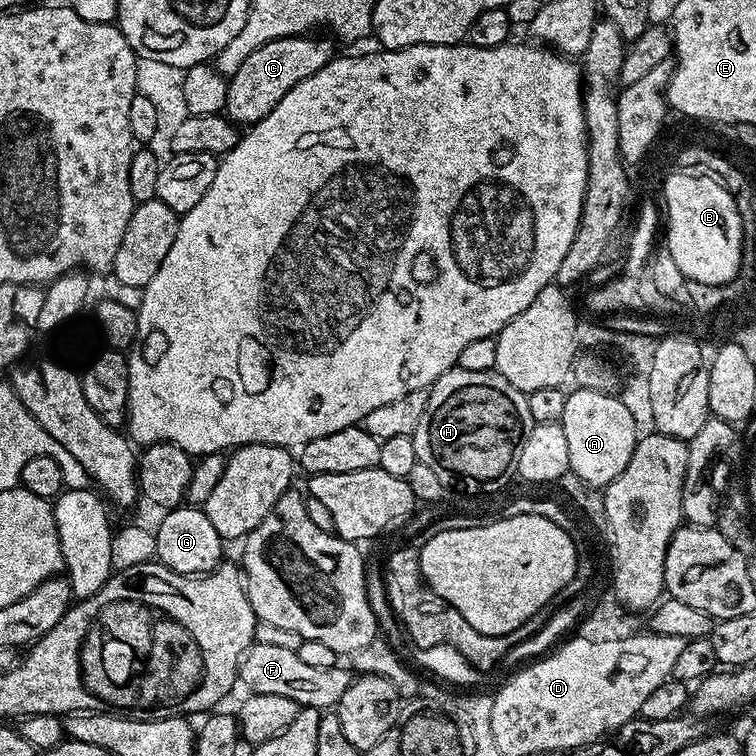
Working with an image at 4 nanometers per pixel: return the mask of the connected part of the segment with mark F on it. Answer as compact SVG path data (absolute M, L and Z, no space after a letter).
M253 643L240 661L238 680L241 685L245 684L248 687L249 693L282 694L282 698L290 698L305 708L332 710L353 682L353 673L348 673L343 666L310 666L307 662L302 662L302 658L298 658L295 647L260 643Z

